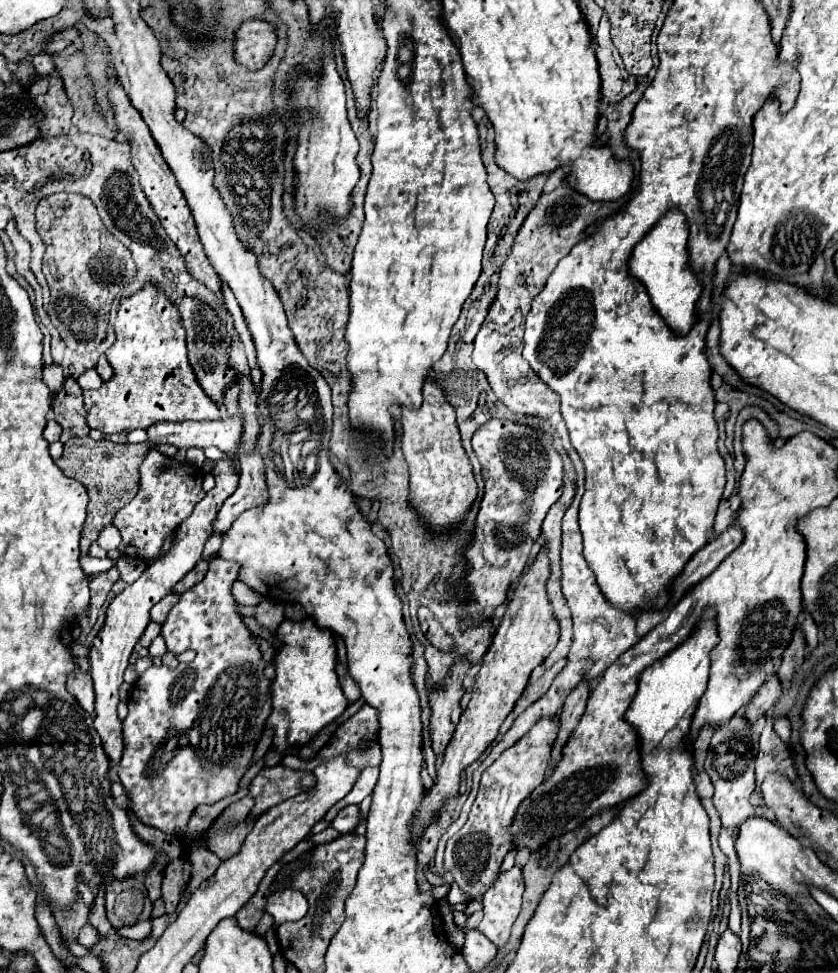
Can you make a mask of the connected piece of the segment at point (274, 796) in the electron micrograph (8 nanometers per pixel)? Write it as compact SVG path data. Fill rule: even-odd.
M266 767L262 769L250 785L250 795L256 805L250 815L262 815L266 809L298 795L316 785L316 777L312 771L294 771L286 767ZM300 781L300 791L298 791Z

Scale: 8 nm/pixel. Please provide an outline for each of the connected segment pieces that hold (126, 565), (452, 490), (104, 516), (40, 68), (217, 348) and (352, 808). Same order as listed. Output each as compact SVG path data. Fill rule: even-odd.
M122 557L122 559L118 559L118 571L120 571L120 579L124 581L124 583L134 583L140 575L142 575L142 571L146 569L146 561L142 561L142 559L134 559L134 557Z
M424 381L422 395L424 403L418 411L402 407L402 451L410 465L410 505L432 529L442 531L464 519L476 499L476 481L460 441L454 407L432 381Z
M72 437L64 443L64 453L54 463L66 473L66 477L80 481L90 497L88 503L88 517L84 521L80 549L82 553L88 551L90 543L94 543L100 535L100 531L112 523L118 509L128 505L132 497L138 491L140 485L140 461L148 455L146 443L126 443L126 445L114 445L110 441L94 441L94 439L80 439Z
M36 55L34 57L34 71L36 75L54 75L58 69L50 55Z
M182 297L178 303L182 325L186 329L186 343L188 343L188 361L196 373L196 379L200 381L200 387L204 387L204 393L222 407L224 403L224 391L236 383L236 371L232 369L232 363L228 361L228 333L222 331L222 321L216 315L212 307L202 303L196 297Z
M348 805L346 809L342 809L338 813L338 817L332 821L332 827L338 831L338 833L348 833L348 831L354 831L358 827L362 819L362 811L358 805Z

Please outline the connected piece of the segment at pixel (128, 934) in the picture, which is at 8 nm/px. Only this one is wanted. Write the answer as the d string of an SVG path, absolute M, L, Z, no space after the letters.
M151 920L139 922L133 926L122 927L118 929L121 937L132 940L143 940L150 935L152 930Z

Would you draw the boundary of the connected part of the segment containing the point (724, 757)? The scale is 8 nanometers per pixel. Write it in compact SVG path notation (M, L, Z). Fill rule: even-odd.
M736 715L714 731L714 737L708 747L708 757L704 761L704 769L714 783L714 797L712 797L714 807L722 819L722 825L732 829L734 833L744 819L754 815L750 795L756 787L754 785L756 755L758 755L758 743L752 741L752 725L742 715Z

